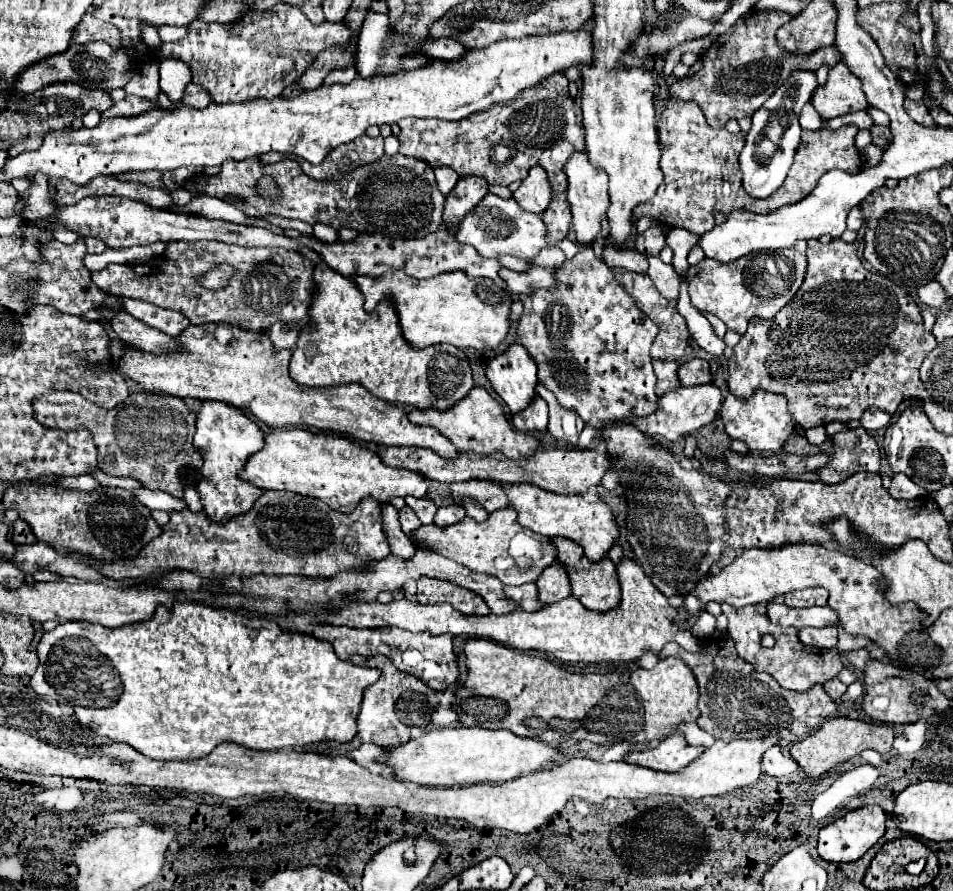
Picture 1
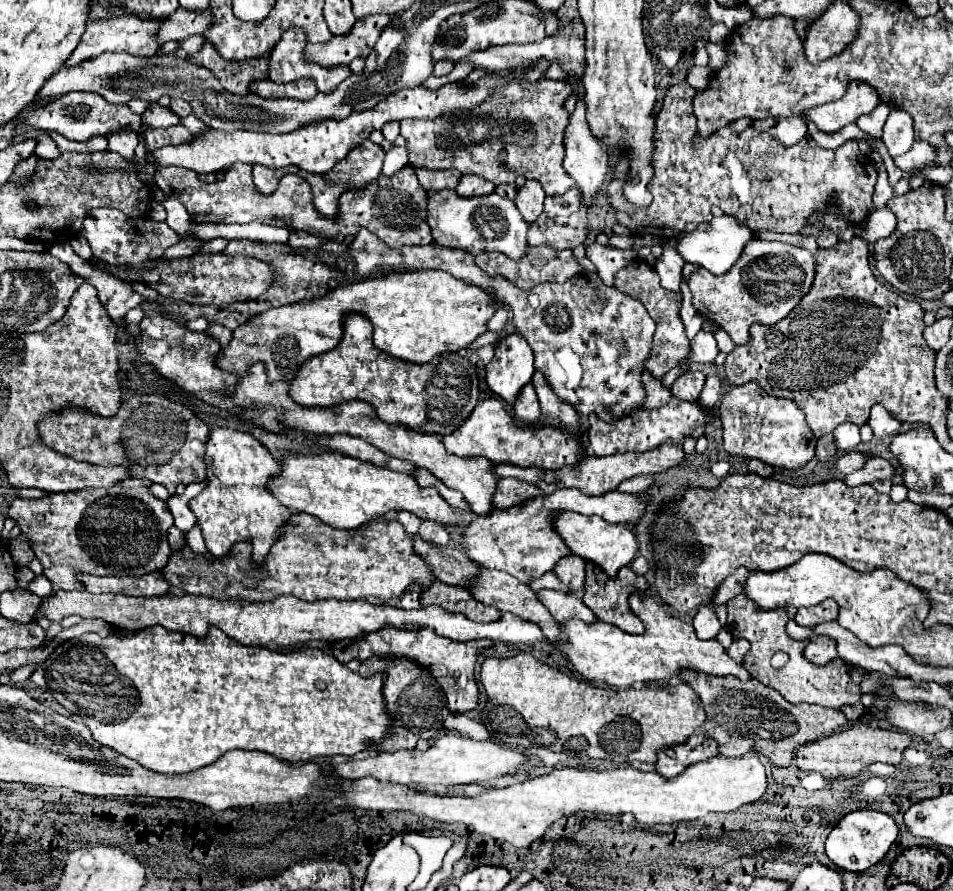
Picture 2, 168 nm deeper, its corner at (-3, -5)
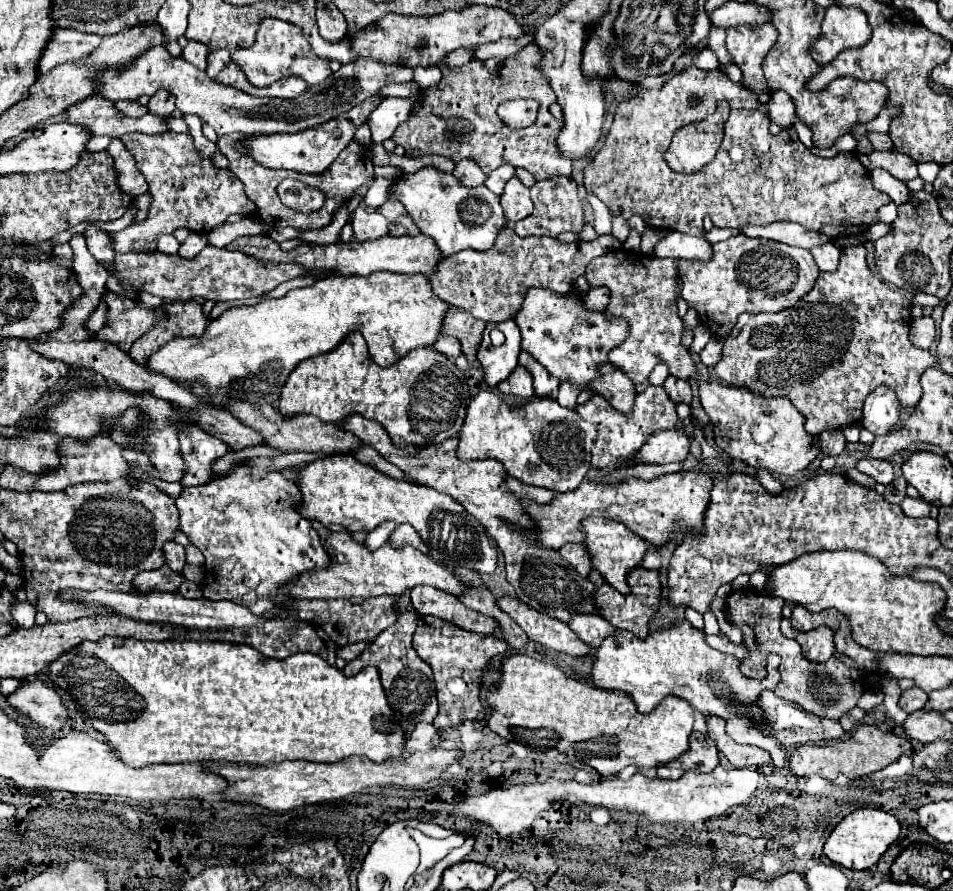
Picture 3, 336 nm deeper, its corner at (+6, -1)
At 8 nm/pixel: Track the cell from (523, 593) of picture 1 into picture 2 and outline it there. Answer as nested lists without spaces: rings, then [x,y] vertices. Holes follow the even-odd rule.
[[[542,590],[542,592],[538,592],[538,598],[558,622],[568,622],[572,618],[578,618],[586,624],[598,622],[598,618],[592,614],[592,610],[576,594],[570,596],[570,594],[558,594],[554,590]]]

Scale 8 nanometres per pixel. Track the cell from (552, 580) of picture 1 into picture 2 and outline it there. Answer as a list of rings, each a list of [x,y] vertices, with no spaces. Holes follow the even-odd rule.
[[[568,554],[562,558],[562,562],[556,564],[554,572],[558,574],[558,578],[562,578],[562,582],[566,582],[566,586],[572,588],[572,592],[576,590],[584,590],[584,576],[586,576],[586,560],[576,556],[576,554]]]

